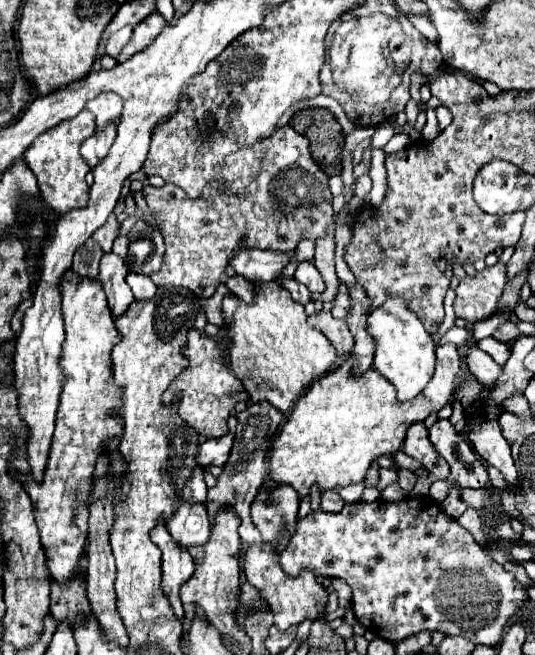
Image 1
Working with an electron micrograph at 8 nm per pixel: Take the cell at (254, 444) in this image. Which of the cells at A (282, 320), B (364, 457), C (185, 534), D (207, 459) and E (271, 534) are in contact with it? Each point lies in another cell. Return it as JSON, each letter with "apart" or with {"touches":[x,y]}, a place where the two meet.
{"A":{"touches":[274,406]},"B":{"touches":[271,447]},"C":{"touches":[206,510]},"D":{"touches":[230,451]},"E":{"touches":[251,516]}}

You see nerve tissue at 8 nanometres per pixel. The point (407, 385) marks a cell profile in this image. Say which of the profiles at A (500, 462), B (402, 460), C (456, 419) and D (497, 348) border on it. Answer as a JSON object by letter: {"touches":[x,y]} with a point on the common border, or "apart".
{"A":"apart","B":"apart","C":"apart","D":"apart"}

